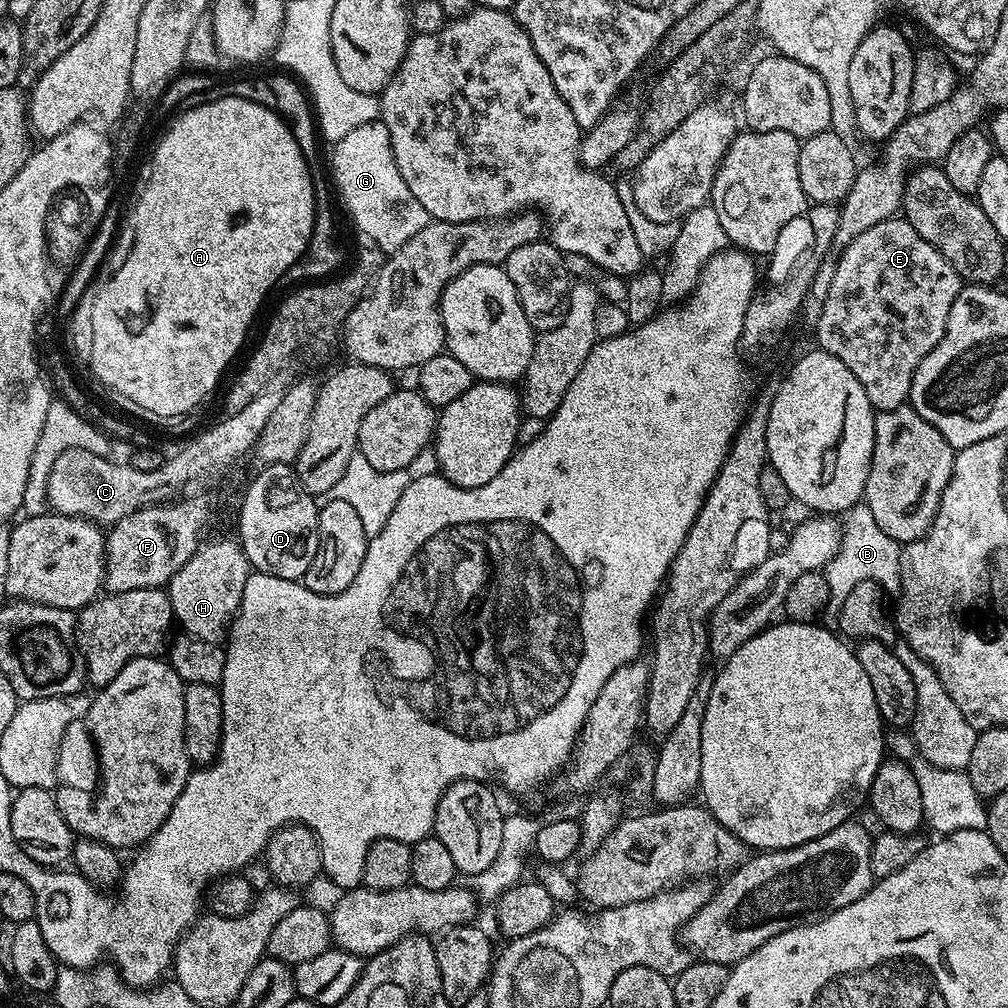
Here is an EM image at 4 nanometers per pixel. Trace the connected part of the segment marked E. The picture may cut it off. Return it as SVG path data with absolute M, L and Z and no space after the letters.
M903 218L878 222L859 234L839 253L834 282L830 282L830 294L822 306L822 316L814 326L819 351L834 354L866 390L876 412L902 408L908 404L914 370L942 338L946 330L946 318L950 318L950 306L958 298L962 281L954 266L910 226Z

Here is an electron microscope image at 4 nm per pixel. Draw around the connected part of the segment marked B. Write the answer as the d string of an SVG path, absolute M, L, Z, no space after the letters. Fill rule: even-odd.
M861 502L843 517L840 534L840 549L834 558L823 569L824 577L828 583L828 599L833 605L843 604L850 590L858 586L858 582L873 580L880 585L885 593L892 594L900 586L900 554L902 545L890 534L882 531L882 526L874 522L874 514L870 514L867 504Z

